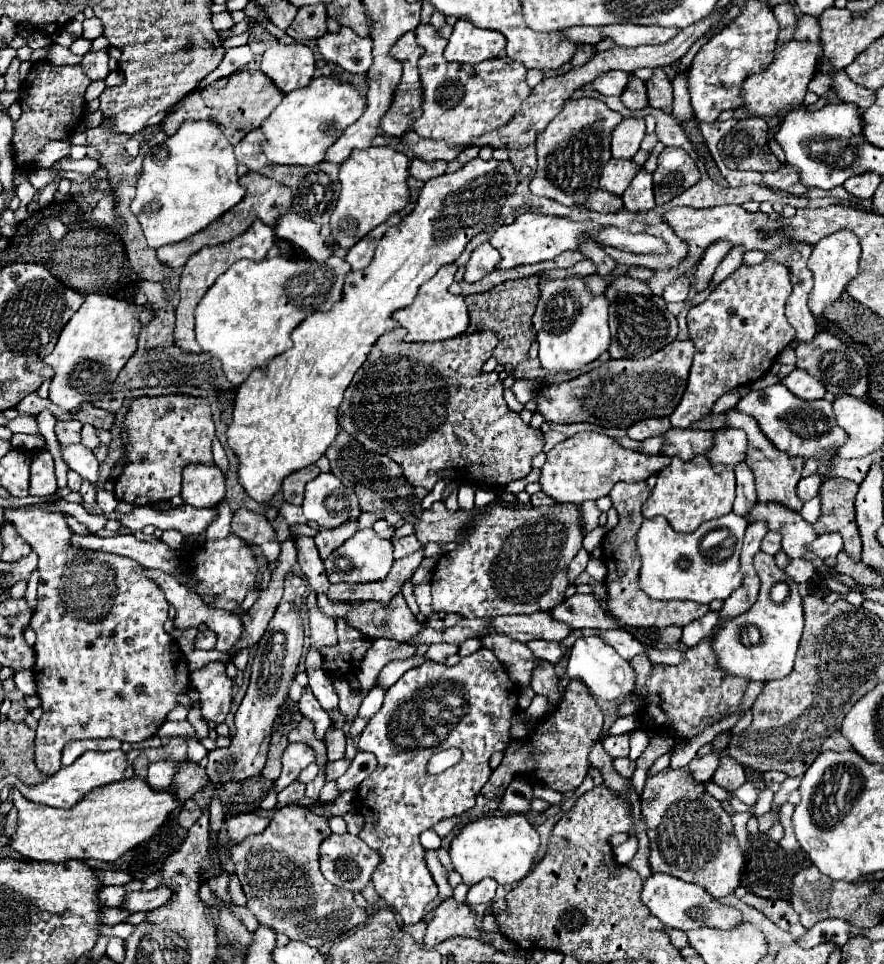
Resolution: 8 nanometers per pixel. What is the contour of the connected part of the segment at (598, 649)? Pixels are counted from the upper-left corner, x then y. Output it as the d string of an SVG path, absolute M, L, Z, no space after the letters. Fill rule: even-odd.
M586 636L578 638L570 648L570 662L568 662L568 676L582 680L596 698L600 700L616 700L620 696L628 696L636 688L636 674L634 668L602 638Z

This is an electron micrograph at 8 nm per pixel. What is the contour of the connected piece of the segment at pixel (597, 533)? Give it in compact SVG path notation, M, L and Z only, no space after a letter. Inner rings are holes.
M598 526L598 528L594 528L592 532L588 532L588 534L584 536L584 548L586 548L586 550L592 550L594 546L598 546L598 544L602 542L602 538L604 538L604 534L606 534L606 530L604 530L602 526Z

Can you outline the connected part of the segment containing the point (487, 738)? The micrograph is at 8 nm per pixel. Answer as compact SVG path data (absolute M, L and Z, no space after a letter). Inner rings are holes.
M480 648L474 654L462 658L452 668L430 660L424 666L408 670L394 686L390 686L382 708L370 718L368 726L358 738L358 750L372 752L378 760L376 770L356 790L356 810L364 816L364 826L358 838L380 852L382 862L372 876L372 884L382 900L386 900L386 904L402 916L404 926L418 924L424 916L424 908L438 896L438 886L426 866L426 850L422 848L418 836L422 830L432 828L440 820L464 814L476 804L482 786L492 774L488 766L490 756L498 750L504 750L510 740L510 726L518 708L518 694L520 688L508 678L506 668L500 664L494 652L486 648ZM452 746L462 750L462 760L446 772L430 776L426 772L430 756Z

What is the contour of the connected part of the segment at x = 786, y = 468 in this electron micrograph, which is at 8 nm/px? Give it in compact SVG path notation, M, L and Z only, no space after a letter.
M734 410L726 412L726 420L730 426L742 428L748 434L748 466L756 476L756 490L758 490L758 502L766 504L766 502L778 502L794 512L802 510L802 500L796 496L796 484L802 478L802 468L804 468L804 458L790 458L788 454L782 454L780 450L774 450L774 446L770 446L770 440L758 430L758 424L754 424L754 420L750 416L742 416Z

